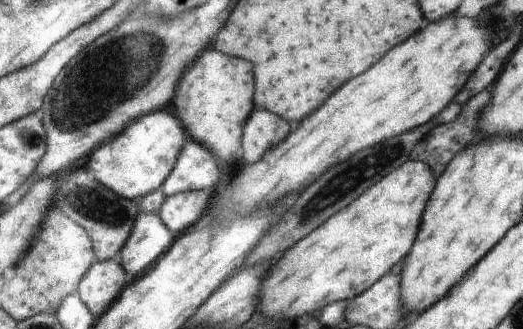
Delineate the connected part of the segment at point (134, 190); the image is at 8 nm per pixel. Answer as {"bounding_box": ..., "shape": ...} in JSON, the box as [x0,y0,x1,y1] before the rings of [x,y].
{"bounding_box":[91,111,185,201],"shape":[[[155,111],[151,115],[143,115],[139,123],[127,127],[127,131],[123,131],[119,139],[107,143],[107,147],[99,147],[99,151],[91,155],[91,169],[99,183],[125,199],[139,201],[151,194],[151,191],[162,187],[162,183],[175,167],[183,145],[185,131],[179,121],[167,111]]]}

